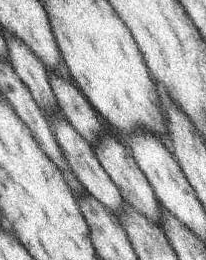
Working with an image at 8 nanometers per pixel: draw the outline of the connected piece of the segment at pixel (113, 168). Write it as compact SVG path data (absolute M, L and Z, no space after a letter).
M105 133L100 139L100 143L94 146L94 151L98 162L110 177L112 183L118 187L125 204L130 205L132 209L142 213L146 219L150 219L152 223L160 226L162 223L162 208L156 200L150 183L132 158L132 151L128 149L128 145L122 145L116 137L111 137L108 133Z

